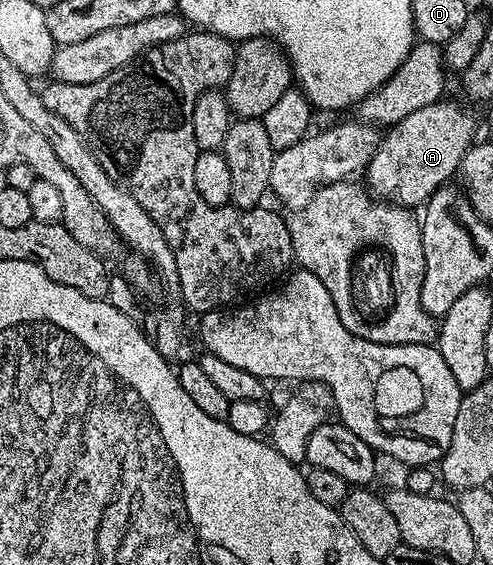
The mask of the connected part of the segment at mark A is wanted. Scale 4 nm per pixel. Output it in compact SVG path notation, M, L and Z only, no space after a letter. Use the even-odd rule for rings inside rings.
M446 101L416 108L412 116L404 116L404 120L381 135L376 152L364 171L364 182L371 195L407 208L421 207L429 202L439 186L447 185L453 174L455 177L462 157L475 141L474 118L465 110L465 105Z

